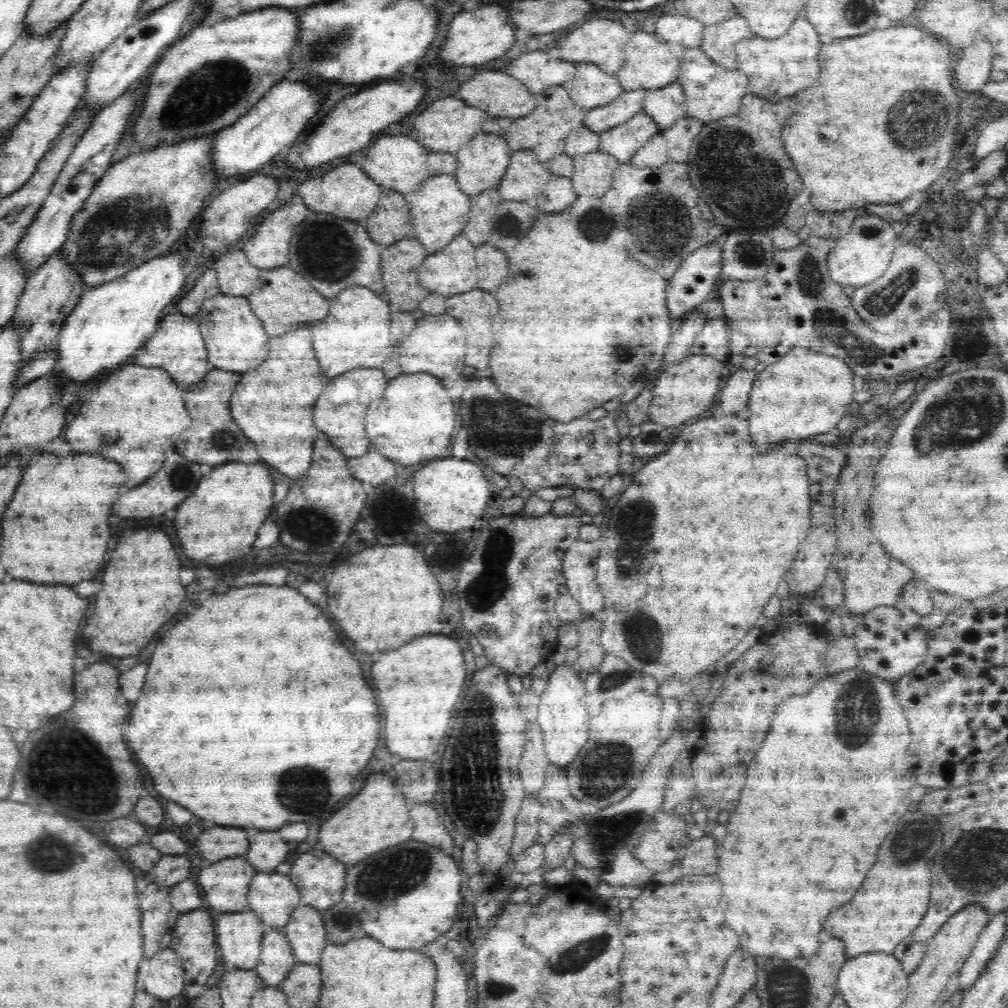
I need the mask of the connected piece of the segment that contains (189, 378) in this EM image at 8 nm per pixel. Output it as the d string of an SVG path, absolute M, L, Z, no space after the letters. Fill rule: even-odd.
M182 313L166 315L160 322L160 328L153 332L154 336L146 342L146 346L136 351L136 366L142 368L162 368L164 372L170 372L170 376L176 380L178 388L186 392L194 390L196 384L208 374L208 350L204 346L204 340L200 336L198 324L194 319Z

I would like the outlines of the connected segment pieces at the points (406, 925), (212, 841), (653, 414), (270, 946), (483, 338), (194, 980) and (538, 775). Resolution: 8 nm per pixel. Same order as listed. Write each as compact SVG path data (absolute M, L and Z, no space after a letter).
M404 842L360 860L348 870L343 902L352 908L368 936L396 950L418 950L450 932L458 912L460 868L456 860L424 842Z
M216 826L198 836L198 850L210 862L244 856L248 852L248 838L242 828Z
M688 355L676 363L665 364L664 373L655 380L652 404L648 410L650 423L667 428L685 424L686 421L706 412L720 391L720 377L726 362L708 356Z
M269 927L262 936L262 946L255 971L265 986L278 987L296 964L292 947L282 929Z
M470 290L448 298L446 314L460 320L468 334L468 354L466 364L474 368L486 368L490 350L492 350L492 334L496 330L496 302L492 293L484 290Z
M194 910L180 913L174 928L171 948L180 957L184 970L185 985L182 994L189 1001L201 996L204 990L208 989L208 978L214 973L216 966L216 934L214 933L214 921L208 912Z
M538 724L526 726L526 750L522 754L522 772L520 776L524 782L525 795L537 795L544 786L548 760L544 754L544 740Z

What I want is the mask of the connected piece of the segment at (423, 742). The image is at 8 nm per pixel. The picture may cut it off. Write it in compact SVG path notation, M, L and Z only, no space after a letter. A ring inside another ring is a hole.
M430 634L382 654L372 666L372 680L384 708L384 740L392 754L418 760L438 752L466 682L462 654L452 638Z

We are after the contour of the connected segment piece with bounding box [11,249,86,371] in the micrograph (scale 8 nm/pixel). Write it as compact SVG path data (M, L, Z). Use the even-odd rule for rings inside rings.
M58 249L46 259L46 262L31 272L11 319L11 326L16 329L16 335L20 335L20 351L23 354L18 371L26 366L28 361L36 356L36 353L50 348L55 338L58 338L58 332L62 329L64 320L70 316L80 296L86 291L81 277L80 273L66 261L62 249Z

